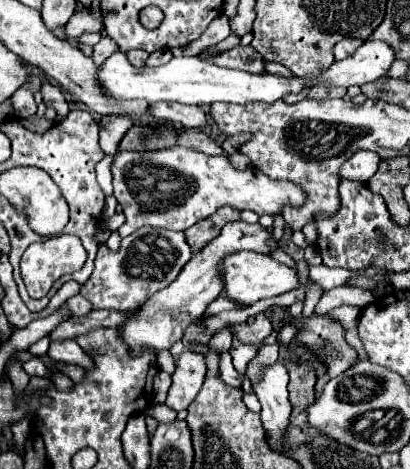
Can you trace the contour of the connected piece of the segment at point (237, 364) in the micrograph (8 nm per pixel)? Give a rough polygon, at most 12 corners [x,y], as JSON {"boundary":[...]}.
{"boundary":[[233,347],[233,367],[241,375],[241,387],[251,391],[247,365],[253,359],[253,347]]}

